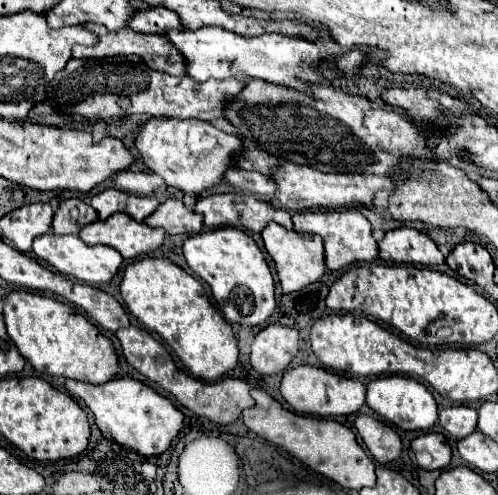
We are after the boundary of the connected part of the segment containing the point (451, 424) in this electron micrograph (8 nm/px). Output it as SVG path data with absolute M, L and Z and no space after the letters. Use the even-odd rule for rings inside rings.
M454 405L454 407L446 407L440 411L438 417L440 425L454 435L456 439L462 439L466 435L470 435L472 431L476 431L476 421L478 421L478 413L470 407L464 405Z

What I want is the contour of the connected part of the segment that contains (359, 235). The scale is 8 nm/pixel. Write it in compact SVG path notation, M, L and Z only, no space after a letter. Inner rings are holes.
M340 209L340 211L326 211L326 213L294 213L292 215L294 231L300 233L316 233L324 239L324 249L326 249L326 267L336 271L342 267L348 267L358 261L376 261L378 259L378 243L372 237L372 229L368 219L356 211L356 209Z

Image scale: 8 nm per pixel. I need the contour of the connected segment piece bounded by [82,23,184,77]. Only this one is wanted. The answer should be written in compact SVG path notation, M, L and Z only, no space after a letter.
M86 23L82 27L98 35L98 43L94 45L94 57L98 59L118 55L118 53L138 55L152 69L176 77L184 75L182 57L178 55L178 51L174 51L174 47L170 47L170 43L166 43L164 35L134 33L128 27L122 27L118 31L106 31L104 27L98 27L94 23Z

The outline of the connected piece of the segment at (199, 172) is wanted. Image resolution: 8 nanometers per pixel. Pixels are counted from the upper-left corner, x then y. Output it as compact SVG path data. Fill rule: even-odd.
M148 119L136 139L134 145L140 153L142 163L156 175L160 175L166 185L182 189L192 195L200 195L204 189L210 189L222 181L222 175L228 167L232 167L232 155L242 149L238 137L228 135L206 121L198 119Z

